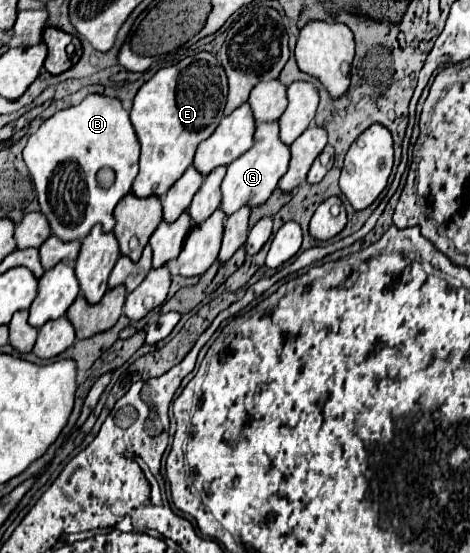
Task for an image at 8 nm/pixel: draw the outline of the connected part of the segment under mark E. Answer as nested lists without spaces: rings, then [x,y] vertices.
[[[207,51],[189,55],[173,67],[159,69],[147,83],[141,85],[131,107],[131,123],[141,145],[139,175],[131,187],[135,197],[161,197],[169,191],[169,187],[191,165],[197,145],[217,129],[223,117],[225,97],[225,71],[219,67],[217,57]]]

